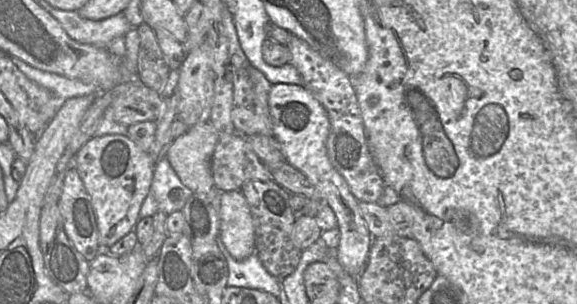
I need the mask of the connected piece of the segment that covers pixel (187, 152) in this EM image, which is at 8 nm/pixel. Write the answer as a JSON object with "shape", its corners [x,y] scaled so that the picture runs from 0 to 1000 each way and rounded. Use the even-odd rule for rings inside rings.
{"shape":[[[362,401],[341,405],[288,487],[284,516],[334,635],[373,618],[364,530],[378,457],[380,438]]]}

